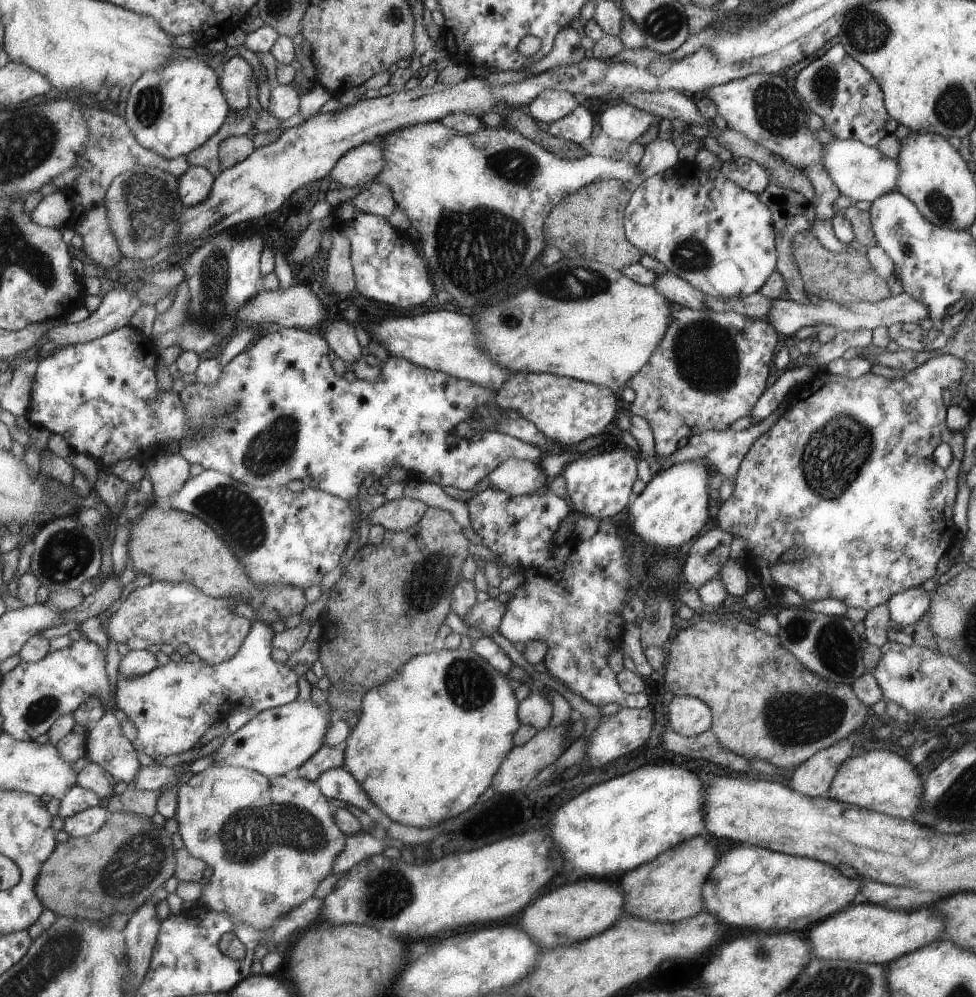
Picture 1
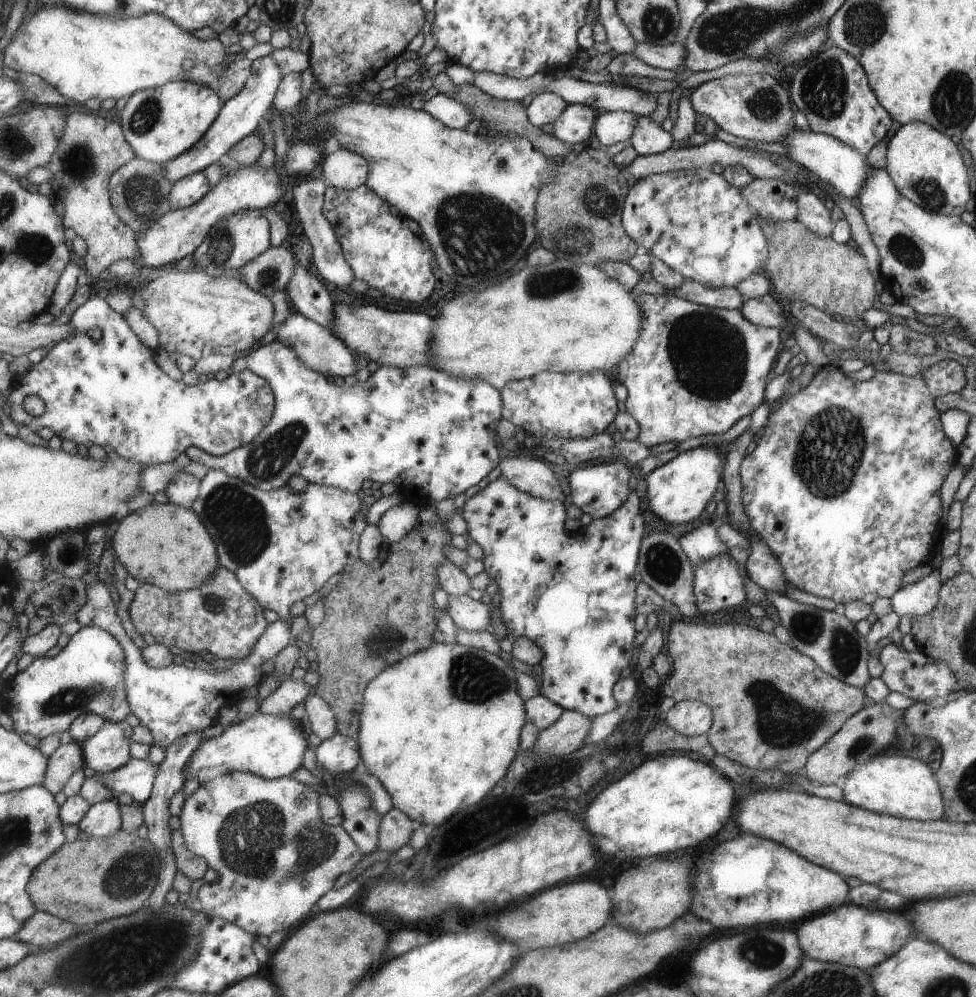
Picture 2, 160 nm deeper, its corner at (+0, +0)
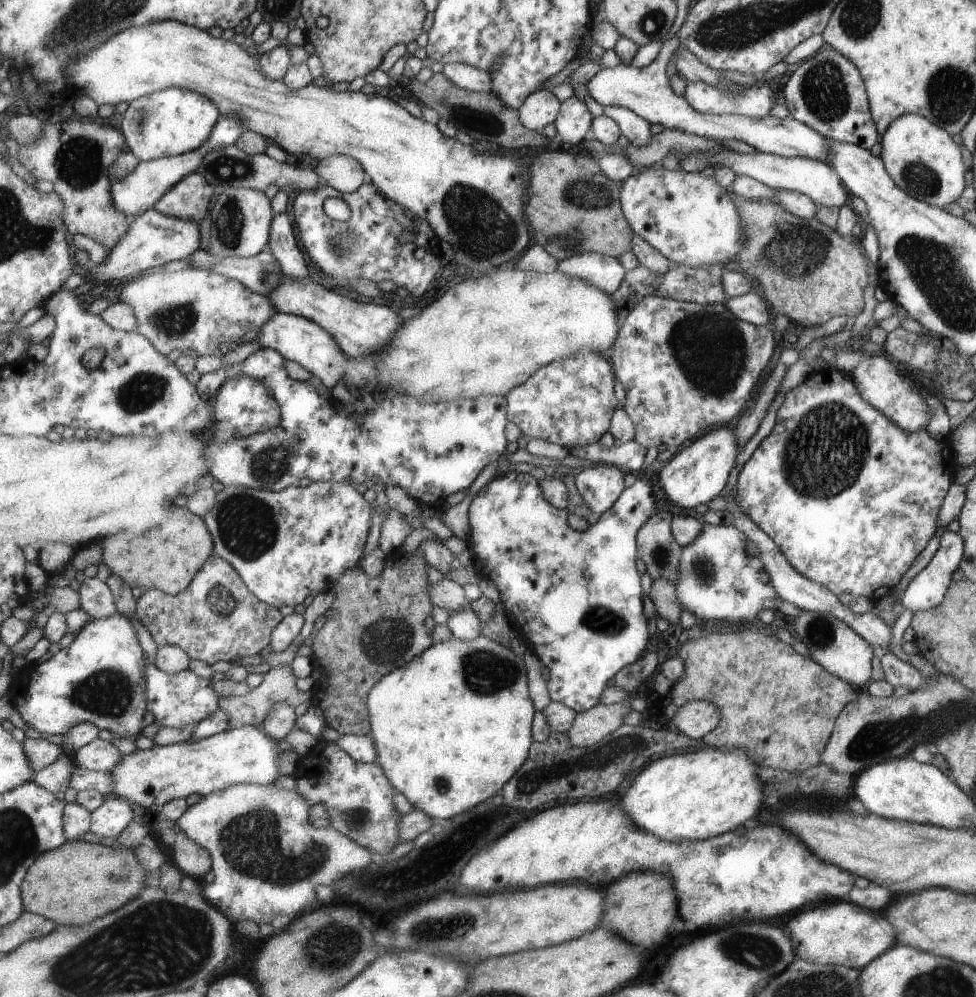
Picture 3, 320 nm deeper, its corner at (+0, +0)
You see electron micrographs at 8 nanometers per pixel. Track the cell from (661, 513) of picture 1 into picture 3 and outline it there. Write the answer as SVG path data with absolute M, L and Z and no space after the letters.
M721 426L717 430L711 430L704 437L697 438L687 448L683 448L679 454L671 457L671 460L659 470L658 478L667 500L677 507L684 509L695 508L718 496L721 488L727 482L727 476L737 456L736 434L734 428Z

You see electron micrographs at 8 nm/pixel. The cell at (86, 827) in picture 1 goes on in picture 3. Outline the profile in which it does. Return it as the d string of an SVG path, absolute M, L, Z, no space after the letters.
M114 795L108 796L106 801L92 812L90 830L99 836L109 836L117 840L134 818L129 801Z

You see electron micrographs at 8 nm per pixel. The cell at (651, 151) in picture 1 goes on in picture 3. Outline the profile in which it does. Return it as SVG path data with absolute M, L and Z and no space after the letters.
M607 105L603 110L603 115L615 120L620 134L627 139L629 144L637 148L645 146L653 138L649 130L651 124L627 108Z

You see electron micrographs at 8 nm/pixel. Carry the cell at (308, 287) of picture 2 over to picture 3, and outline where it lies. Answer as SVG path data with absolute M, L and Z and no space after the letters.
M285 212L273 218L272 237L266 248L279 262L282 276L291 280L309 280L305 258L297 246L291 220Z

